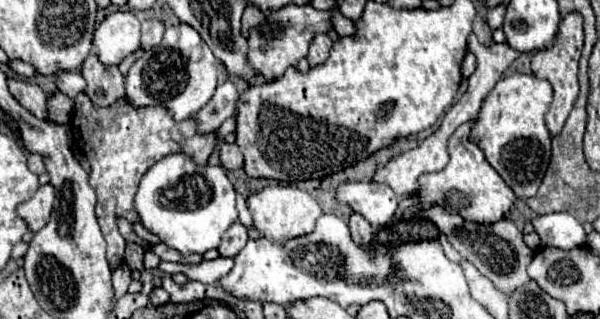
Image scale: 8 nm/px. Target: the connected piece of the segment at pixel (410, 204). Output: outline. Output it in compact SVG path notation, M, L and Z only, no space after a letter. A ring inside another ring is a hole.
M473 121L461 125L449 139L447 151L449 151L449 163L445 169L437 171L437 173L425 173L419 179L419 189L401 199L399 207L395 211L395 217L391 219L393 223L403 219L403 213L419 213L425 211L429 207L443 205L449 213L459 213L463 219L469 219L473 223L481 223L481 225L489 225L495 223L499 219L505 217L505 213L509 213L511 205L515 203L515 193L505 185L505 181L499 177L499 173L487 163L483 151L469 141L469 131L473 127Z

